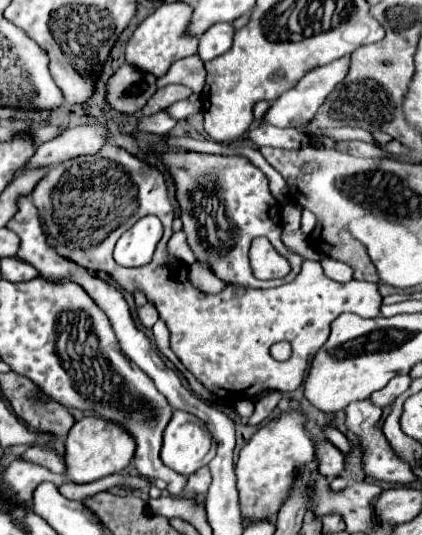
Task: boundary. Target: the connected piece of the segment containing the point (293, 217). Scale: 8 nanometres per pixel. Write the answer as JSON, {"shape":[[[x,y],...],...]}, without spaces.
{"shape":[[[287,203],[283,209],[283,243],[297,251],[304,259],[320,261],[322,254],[307,243],[301,231],[301,205]]]}

